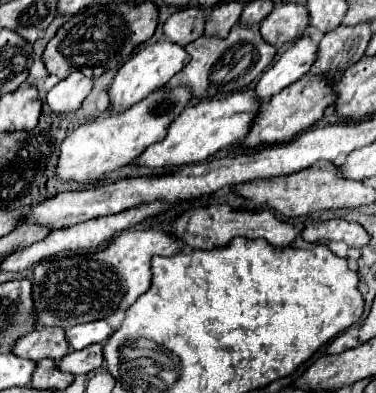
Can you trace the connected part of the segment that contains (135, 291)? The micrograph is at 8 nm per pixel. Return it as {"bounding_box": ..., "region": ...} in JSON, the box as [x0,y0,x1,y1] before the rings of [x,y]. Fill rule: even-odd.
{"bounding_box":[33,230,181,328],"region":[[[141,230],[141,232],[121,232],[117,236],[117,240],[111,240],[109,246],[105,246],[103,250],[93,250],[91,254],[89,252],[77,252],[75,256],[73,254],[63,254],[63,256],[55,256],[55,258],[49,258],[49,260],[43,260],[39,262],[35,268],[33,268],[33,302],[35,302],[35,320],[37,320],[37,326],[59,326],[59,328],[71,328],[75,324],[85,324],[85,322],[93,322],[93,320],[101,320],[101,318],[107,318],[111,316],[115,310],[127,310],[141,294],[145,294],[151,286],[151,258],[155,254],[159,256],[173,256],[177,252],[177,246],[181,242],[171,238],[167,232],[163,230]]]}

